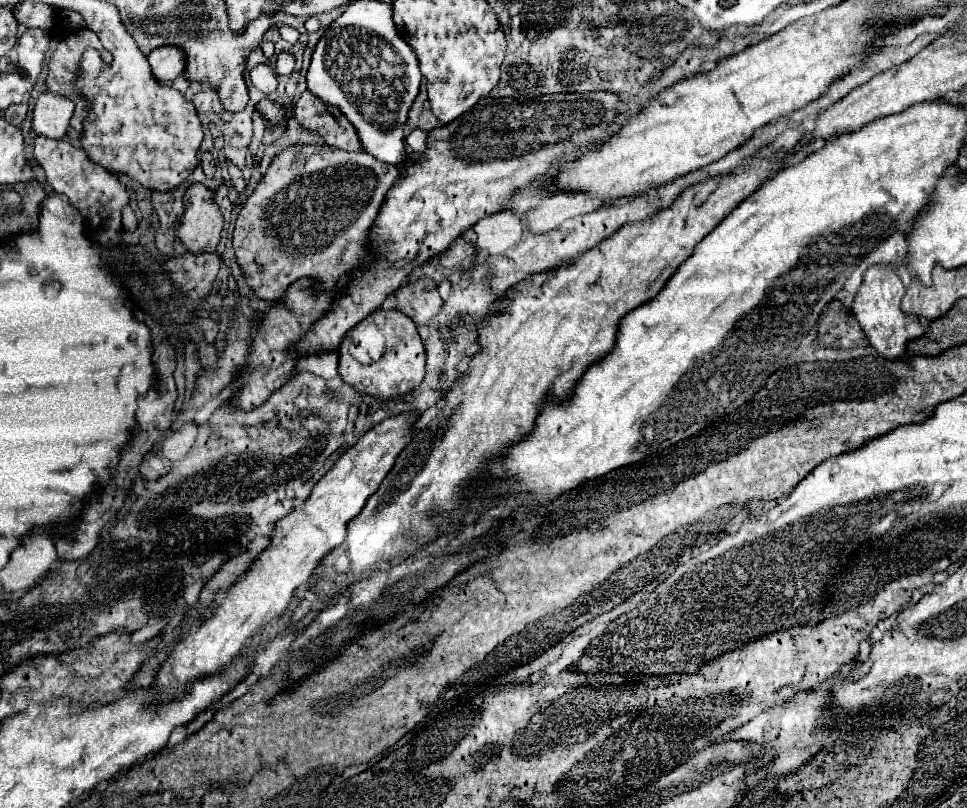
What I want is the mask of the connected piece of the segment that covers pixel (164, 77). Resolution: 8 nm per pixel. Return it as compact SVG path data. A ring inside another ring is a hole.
M175 46L157 48L149 56L149 64L153 68L153 76L161 82L169 82L177 78L185 70L185 52Z

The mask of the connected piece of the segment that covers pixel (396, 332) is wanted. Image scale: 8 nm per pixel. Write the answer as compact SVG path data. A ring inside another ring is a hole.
M375 310L351 328L339 346L339 374L359 392L399 398L417 388L425 376L425 348L415 322L399 310Z

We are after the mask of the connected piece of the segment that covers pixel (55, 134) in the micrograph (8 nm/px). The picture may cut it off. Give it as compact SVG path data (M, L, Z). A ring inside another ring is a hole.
M43 92L33 110L33 128L49 138L63 138L69 118L73 114L73 102L61 96L49 96Z

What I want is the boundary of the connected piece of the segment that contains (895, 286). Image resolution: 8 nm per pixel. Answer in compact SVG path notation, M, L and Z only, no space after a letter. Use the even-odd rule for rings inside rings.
M877 264L877 266L869 268L865 272L865 276L863 276L861 290L857 292L857 296L853 300L853 314L855 314L857 322L861 324L861 330L867 334L869 344L883 358L909 362L909 358L907 358L907 344L911 340L921 338L921 334L925 334L925 326L921 324L919 318L907 316L901 310L901 298L903 296L905 296L905 288L903 288L895 268L891 264Z

